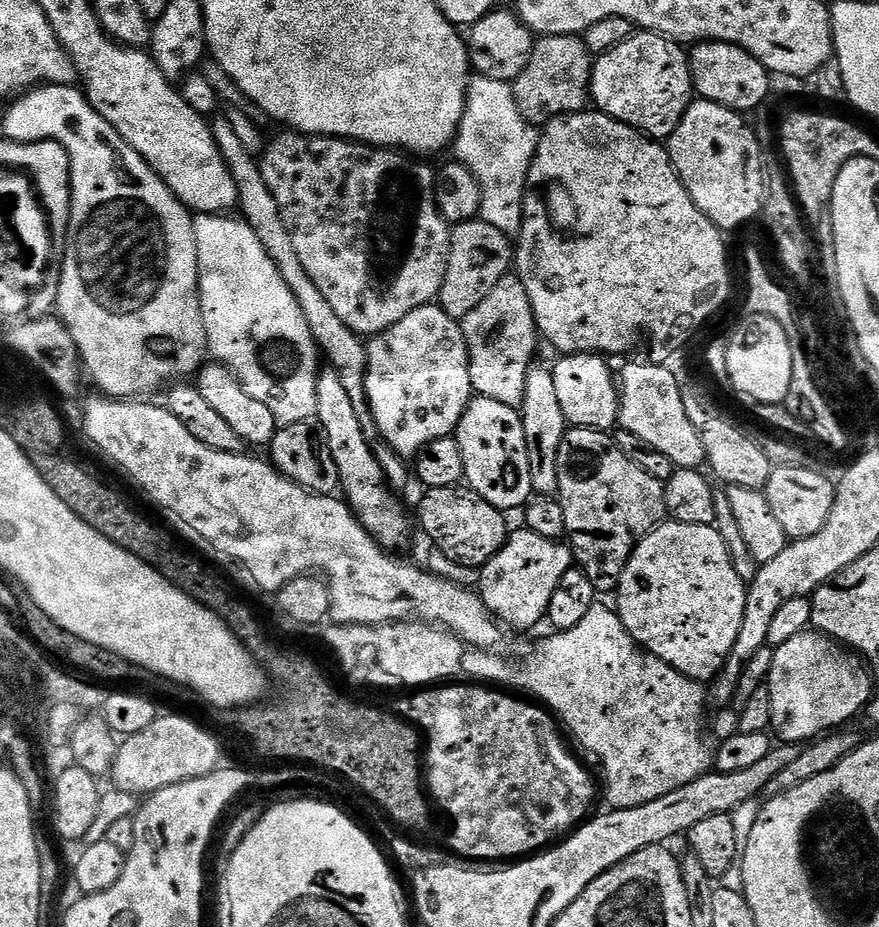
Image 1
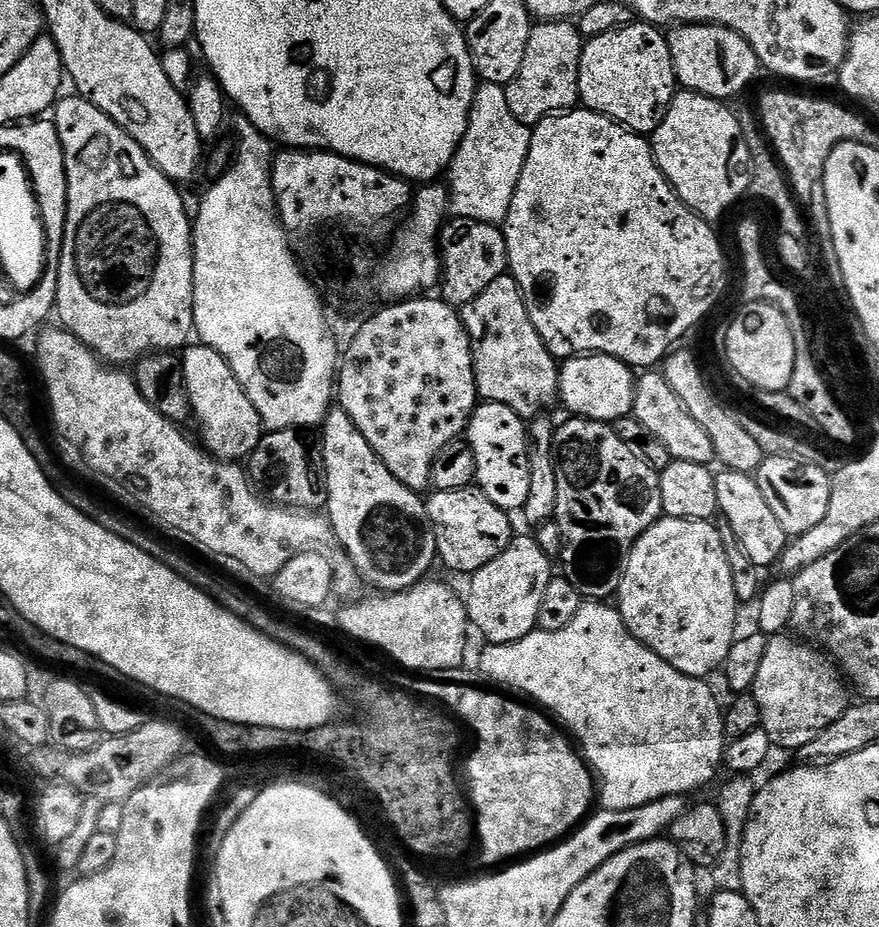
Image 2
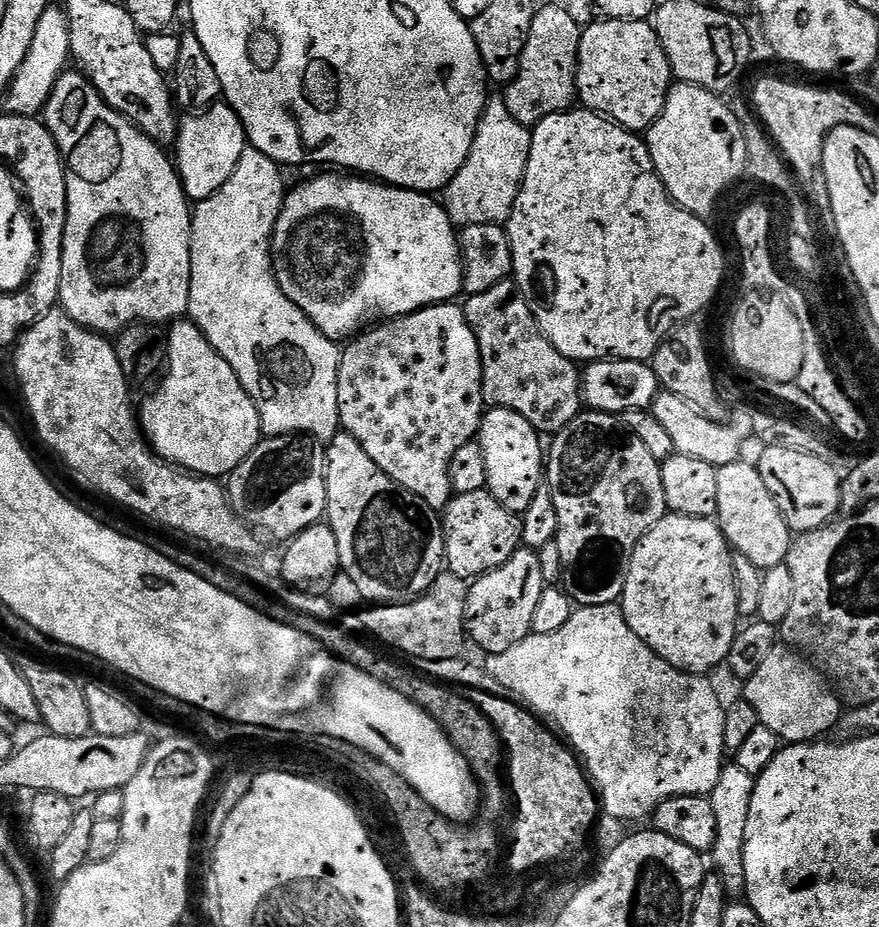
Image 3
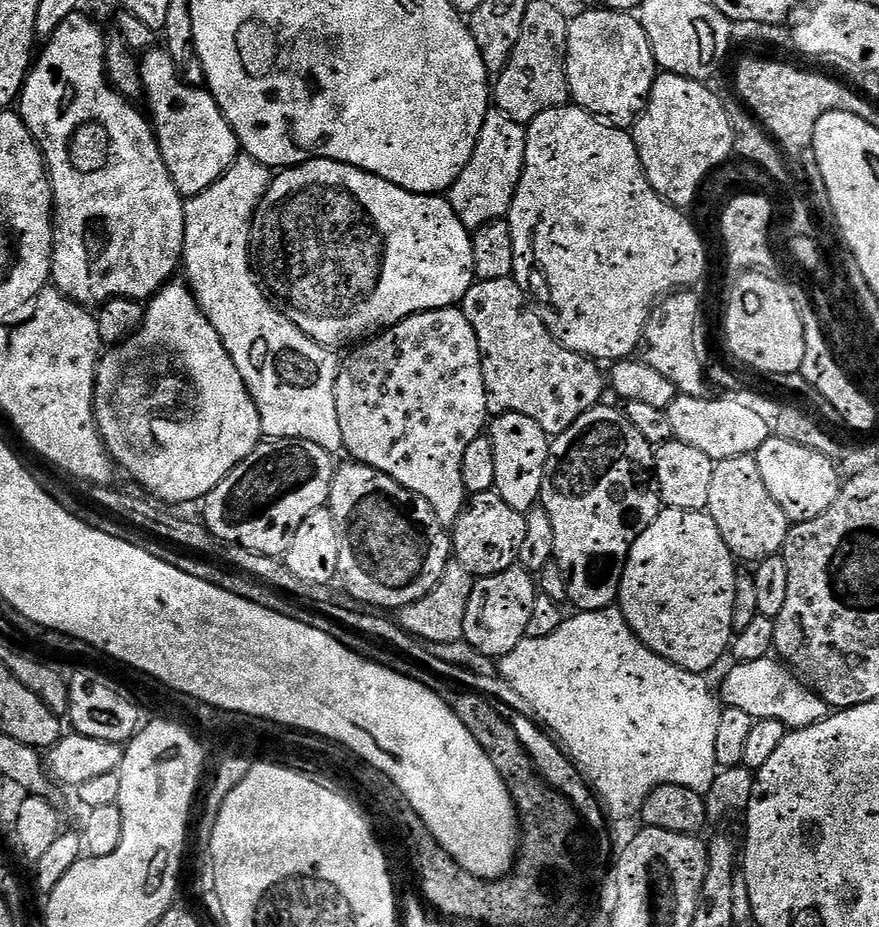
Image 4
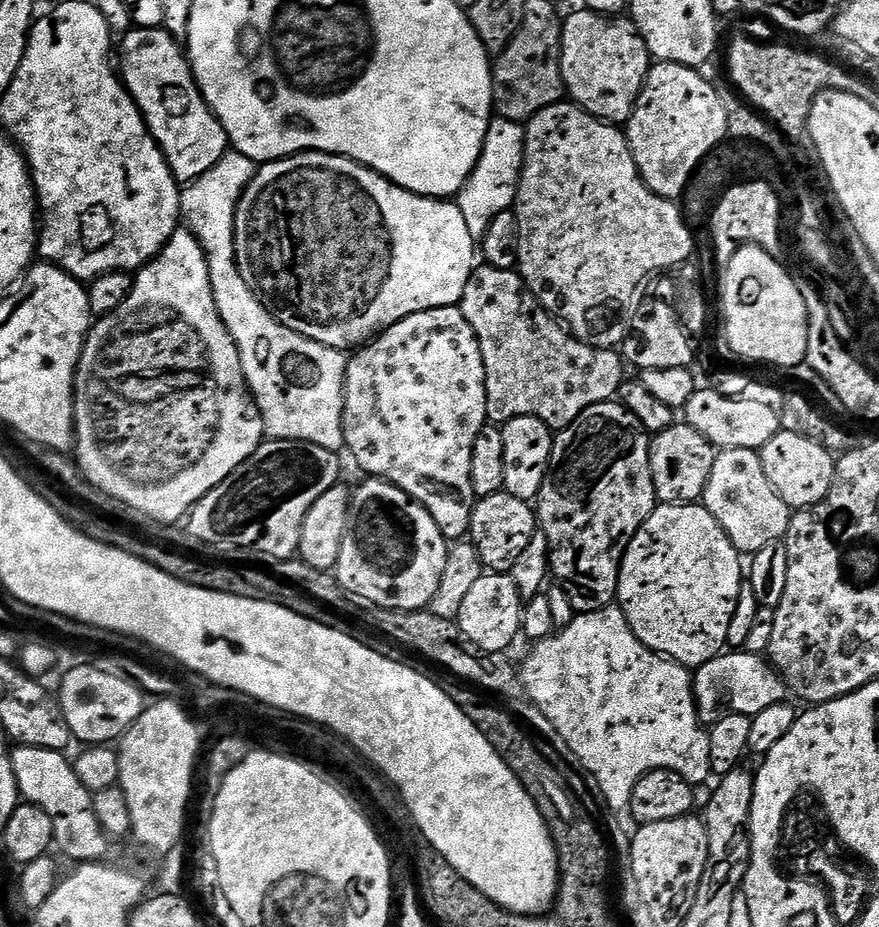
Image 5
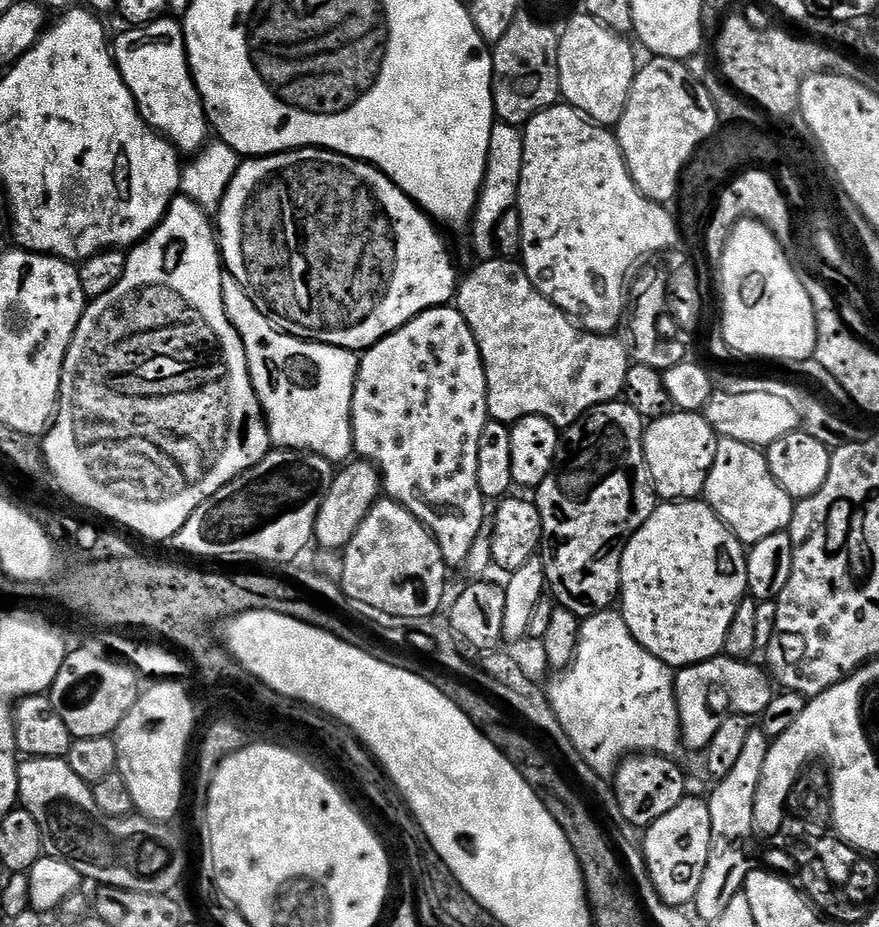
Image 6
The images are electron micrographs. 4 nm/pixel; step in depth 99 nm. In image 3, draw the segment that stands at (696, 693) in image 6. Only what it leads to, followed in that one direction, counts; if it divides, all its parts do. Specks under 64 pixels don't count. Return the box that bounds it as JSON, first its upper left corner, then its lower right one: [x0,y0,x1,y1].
[743,646,842,744]

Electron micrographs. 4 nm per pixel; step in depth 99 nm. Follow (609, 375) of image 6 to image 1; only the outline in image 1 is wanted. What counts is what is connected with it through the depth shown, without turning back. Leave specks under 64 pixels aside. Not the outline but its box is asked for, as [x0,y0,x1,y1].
[462,274,538,410]

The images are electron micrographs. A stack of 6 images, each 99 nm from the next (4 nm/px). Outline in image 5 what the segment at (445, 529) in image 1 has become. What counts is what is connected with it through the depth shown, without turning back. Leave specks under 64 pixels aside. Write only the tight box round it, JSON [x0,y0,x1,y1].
[468,492,538,573]

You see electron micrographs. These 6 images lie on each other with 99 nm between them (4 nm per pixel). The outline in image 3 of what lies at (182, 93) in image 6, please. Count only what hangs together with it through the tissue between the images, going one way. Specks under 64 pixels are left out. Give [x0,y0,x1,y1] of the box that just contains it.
[174,102,249,202]

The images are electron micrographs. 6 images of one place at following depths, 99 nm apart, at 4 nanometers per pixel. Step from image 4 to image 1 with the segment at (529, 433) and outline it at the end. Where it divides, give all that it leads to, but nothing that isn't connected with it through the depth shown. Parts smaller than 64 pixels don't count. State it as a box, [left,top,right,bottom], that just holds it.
[454,396,533,510]

